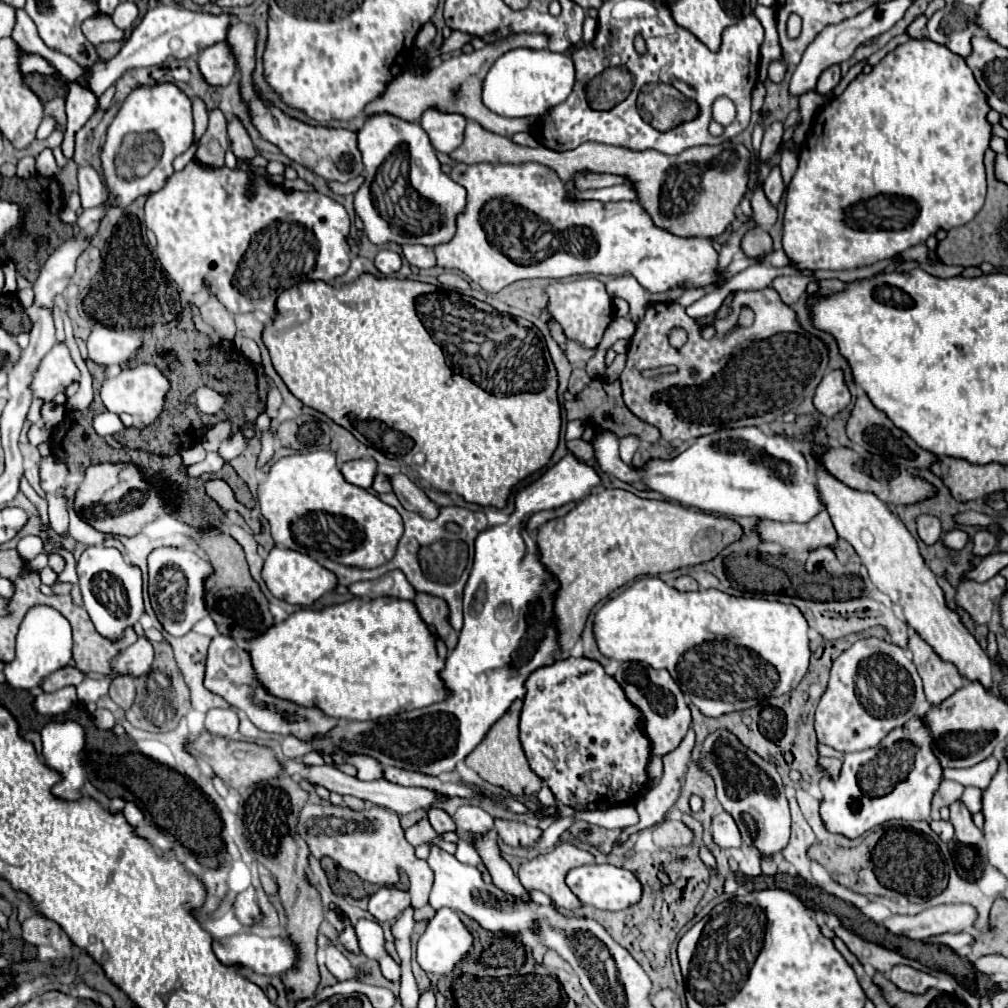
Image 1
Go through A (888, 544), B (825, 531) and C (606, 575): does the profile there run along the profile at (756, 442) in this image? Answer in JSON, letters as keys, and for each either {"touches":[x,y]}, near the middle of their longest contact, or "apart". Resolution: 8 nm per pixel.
{"A":{"touches":[817,487]},"B":{"touches":[793,522]},"C":{"touches":[702,511]}}

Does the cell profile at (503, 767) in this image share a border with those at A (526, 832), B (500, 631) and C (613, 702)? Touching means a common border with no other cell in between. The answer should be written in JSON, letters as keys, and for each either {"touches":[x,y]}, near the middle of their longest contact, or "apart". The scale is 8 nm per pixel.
{"A":"apart","B":{"touches":[490,727]},"C":{"touches":[522,747]}}

